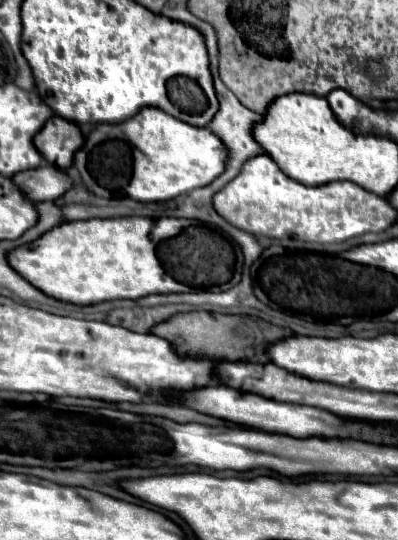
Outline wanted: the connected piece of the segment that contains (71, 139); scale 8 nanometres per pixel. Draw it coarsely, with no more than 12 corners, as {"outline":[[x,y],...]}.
{"outline":[[52,116],[34,144],[68,170],[84,144],[78,124]]}

